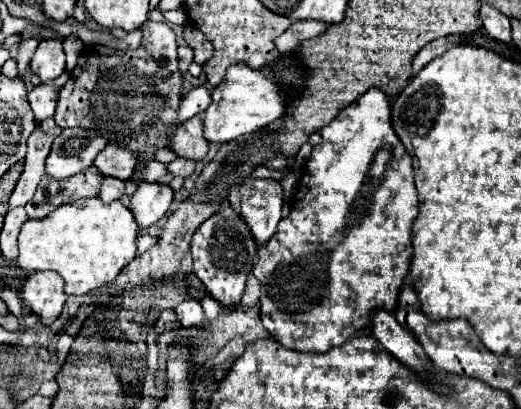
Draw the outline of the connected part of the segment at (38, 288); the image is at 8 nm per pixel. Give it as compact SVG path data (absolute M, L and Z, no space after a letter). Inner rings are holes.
M36 271L26 277L22 287L22 303L36 315L42 317L44 325L50 325L64 307L66 293L64 281L58 273L52 271Z

